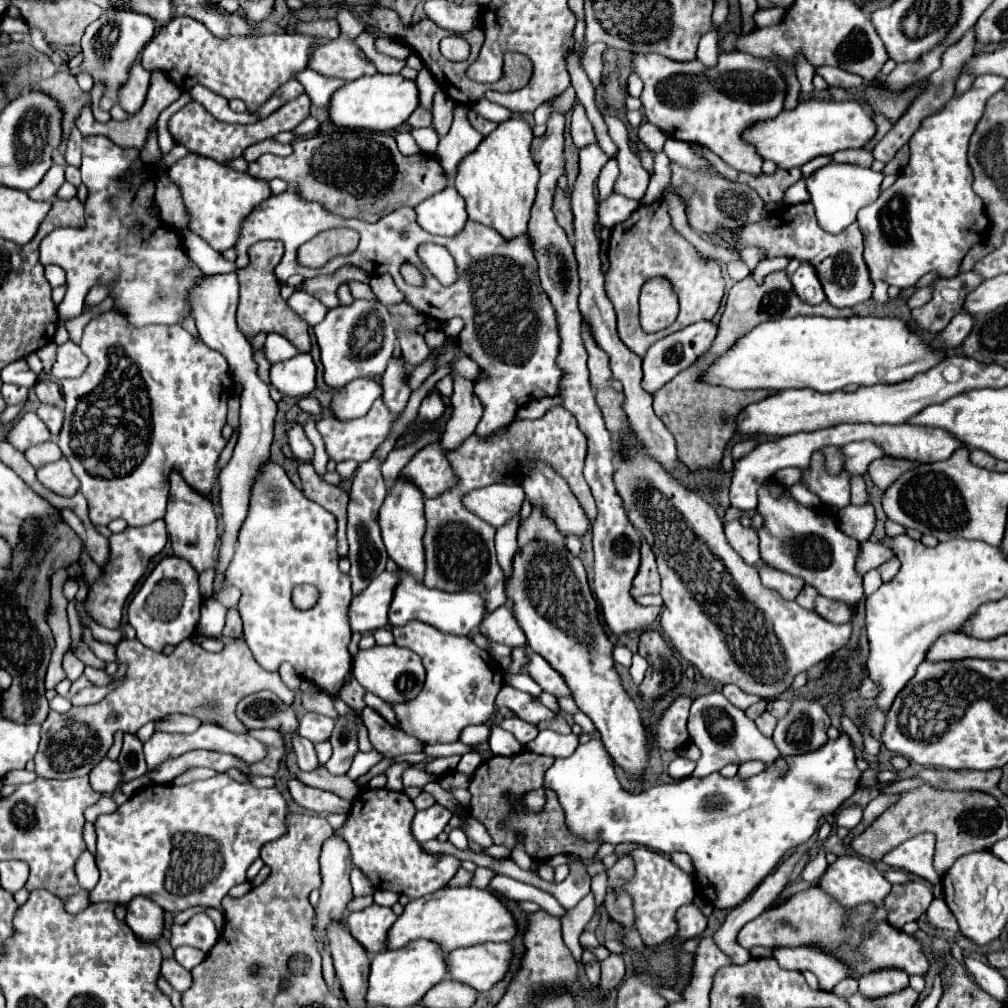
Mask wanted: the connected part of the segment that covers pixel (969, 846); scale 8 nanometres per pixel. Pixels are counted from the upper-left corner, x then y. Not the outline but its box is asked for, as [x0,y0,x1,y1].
[852,787,1006,875]

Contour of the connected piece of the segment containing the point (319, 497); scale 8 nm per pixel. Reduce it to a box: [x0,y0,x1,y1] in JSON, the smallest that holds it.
[298,463,350,557]

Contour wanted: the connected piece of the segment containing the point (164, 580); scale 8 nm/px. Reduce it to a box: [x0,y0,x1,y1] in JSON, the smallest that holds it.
[128,557,202,651]

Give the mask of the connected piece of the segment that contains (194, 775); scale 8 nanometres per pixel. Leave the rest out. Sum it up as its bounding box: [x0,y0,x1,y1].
[172,767,217,786]

